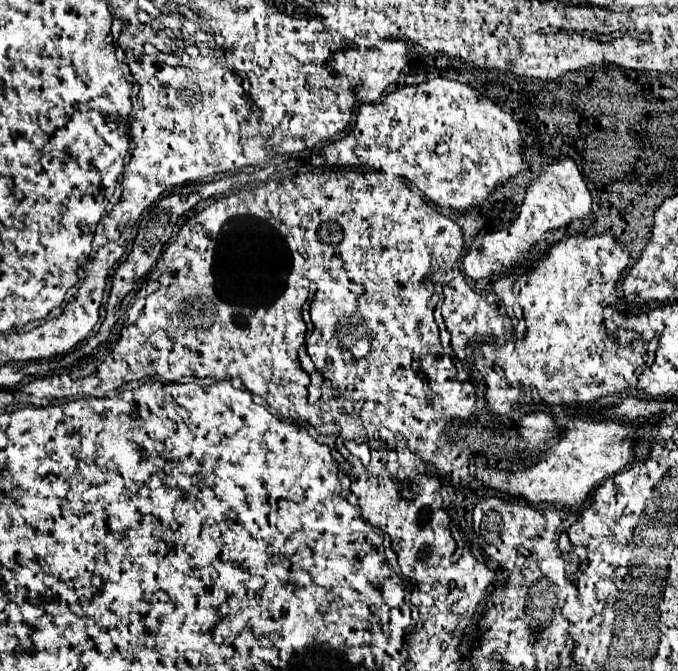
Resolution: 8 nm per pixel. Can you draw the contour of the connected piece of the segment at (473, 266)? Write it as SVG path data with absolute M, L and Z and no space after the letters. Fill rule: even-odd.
M562 155L556 161L546 163L542 167L542 173L536 179L532 179L532 183L528 185L518 219L508 229L478 235L472 241L472 245L468 247L462 259L464 273L470 279L488 279L490 275L500 275L500 273L510 271L512 267L516 267L520 261L526 259L526 251L532 249L546 231L564 227L570 221L588 217L590 205L592 205L590 191L584 183L584 177L578 165L570 157Z

